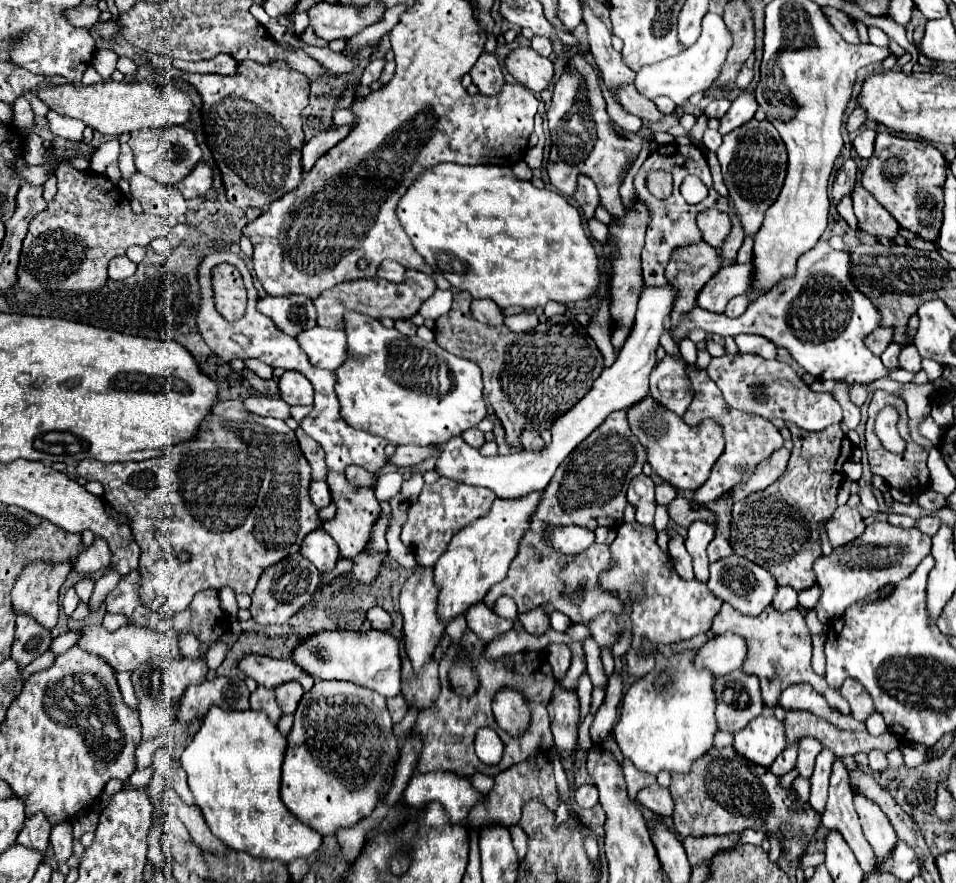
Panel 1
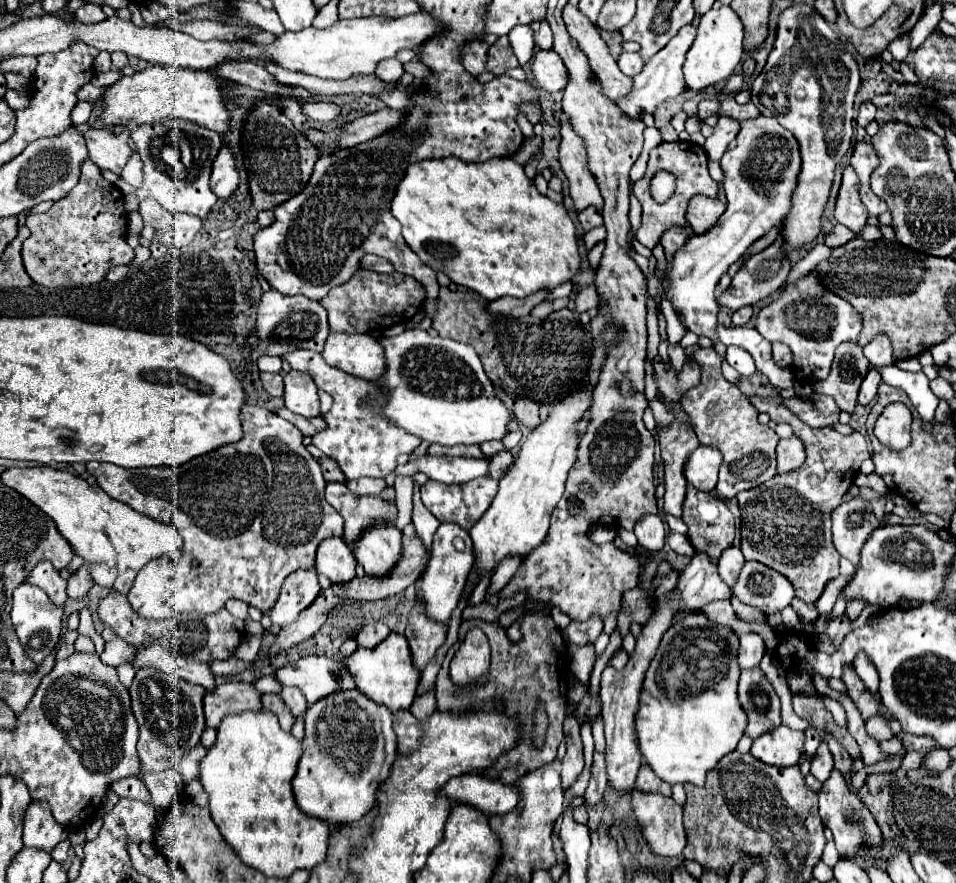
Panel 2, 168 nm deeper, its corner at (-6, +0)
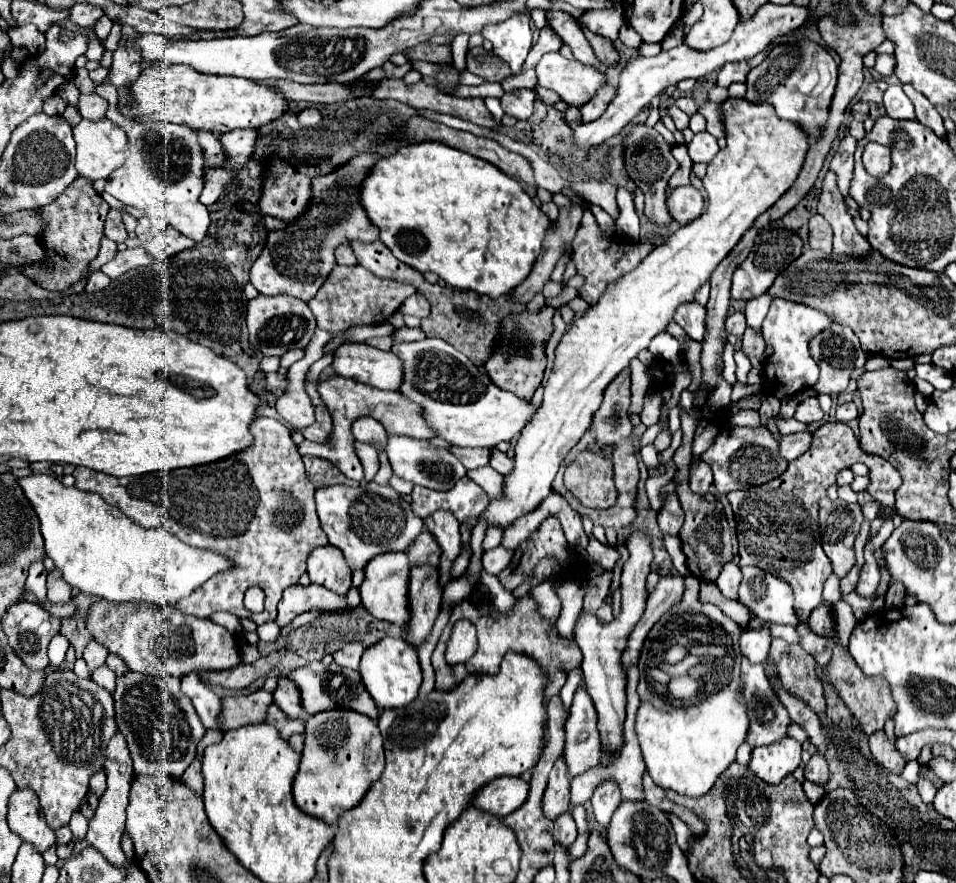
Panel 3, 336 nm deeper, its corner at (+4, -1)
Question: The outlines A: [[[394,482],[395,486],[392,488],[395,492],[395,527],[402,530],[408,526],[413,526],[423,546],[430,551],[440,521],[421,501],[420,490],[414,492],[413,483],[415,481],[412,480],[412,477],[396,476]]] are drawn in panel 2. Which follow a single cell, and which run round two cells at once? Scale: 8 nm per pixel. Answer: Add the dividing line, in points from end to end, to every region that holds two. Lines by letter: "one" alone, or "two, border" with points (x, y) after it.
A: two, border (414, 492), (412, 498), (412, 525)

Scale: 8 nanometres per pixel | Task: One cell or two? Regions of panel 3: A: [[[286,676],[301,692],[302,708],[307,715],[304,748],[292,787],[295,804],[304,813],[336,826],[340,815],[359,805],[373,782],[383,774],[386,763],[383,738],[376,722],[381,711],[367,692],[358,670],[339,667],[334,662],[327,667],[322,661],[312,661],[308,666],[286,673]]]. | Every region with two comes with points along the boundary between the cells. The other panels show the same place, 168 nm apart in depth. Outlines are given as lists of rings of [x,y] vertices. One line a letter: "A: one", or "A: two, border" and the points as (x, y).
A: two, border (307, 716), (326, 709), (349, 708), (375, 720)

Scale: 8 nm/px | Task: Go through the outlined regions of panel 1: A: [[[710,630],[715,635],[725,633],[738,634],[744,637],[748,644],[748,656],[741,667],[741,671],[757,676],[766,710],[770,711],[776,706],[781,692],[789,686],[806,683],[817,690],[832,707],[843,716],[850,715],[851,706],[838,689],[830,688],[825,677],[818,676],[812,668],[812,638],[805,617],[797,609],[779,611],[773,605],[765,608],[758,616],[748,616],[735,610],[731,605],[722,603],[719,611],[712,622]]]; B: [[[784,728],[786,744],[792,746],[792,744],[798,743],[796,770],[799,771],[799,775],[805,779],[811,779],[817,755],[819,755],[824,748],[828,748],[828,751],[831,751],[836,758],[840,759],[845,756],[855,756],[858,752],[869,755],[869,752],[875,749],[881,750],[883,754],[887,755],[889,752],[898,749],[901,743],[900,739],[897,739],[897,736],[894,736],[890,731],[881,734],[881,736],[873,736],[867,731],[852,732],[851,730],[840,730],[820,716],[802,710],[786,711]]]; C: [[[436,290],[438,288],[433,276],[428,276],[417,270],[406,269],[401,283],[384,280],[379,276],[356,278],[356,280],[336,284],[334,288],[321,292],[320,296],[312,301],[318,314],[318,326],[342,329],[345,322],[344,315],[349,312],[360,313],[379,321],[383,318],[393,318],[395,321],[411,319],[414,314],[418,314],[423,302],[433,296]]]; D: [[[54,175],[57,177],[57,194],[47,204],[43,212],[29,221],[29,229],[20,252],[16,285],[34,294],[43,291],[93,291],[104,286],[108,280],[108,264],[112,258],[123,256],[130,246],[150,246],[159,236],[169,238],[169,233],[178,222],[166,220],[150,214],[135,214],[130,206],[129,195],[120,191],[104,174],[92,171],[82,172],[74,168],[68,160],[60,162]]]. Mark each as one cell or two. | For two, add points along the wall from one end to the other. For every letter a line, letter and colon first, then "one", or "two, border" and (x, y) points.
A: one
B: two, border (798, 743), (804, 736), (811, 735), (824, 747)
C: one
D: one

